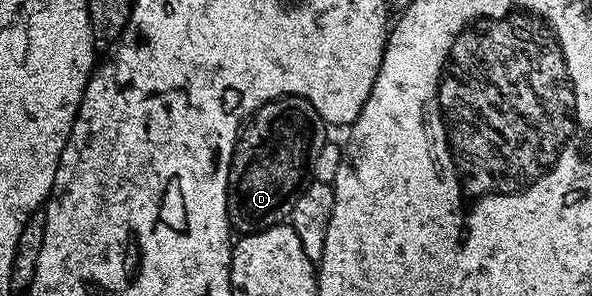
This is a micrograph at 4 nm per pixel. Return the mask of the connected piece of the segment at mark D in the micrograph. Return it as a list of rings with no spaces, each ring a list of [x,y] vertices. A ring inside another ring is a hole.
[[[279,96],[258,109],[242,125],[238,140],[234,143],[234,153],[226,187],[226,217],[235,233],[259,232],[283,223],[296,206],[300,194],[311,183],[314,174],[316,154],[320,146],[328,143],[326,128],[322,125],[324,116],[316,111],[307,100],[299,96]]]

